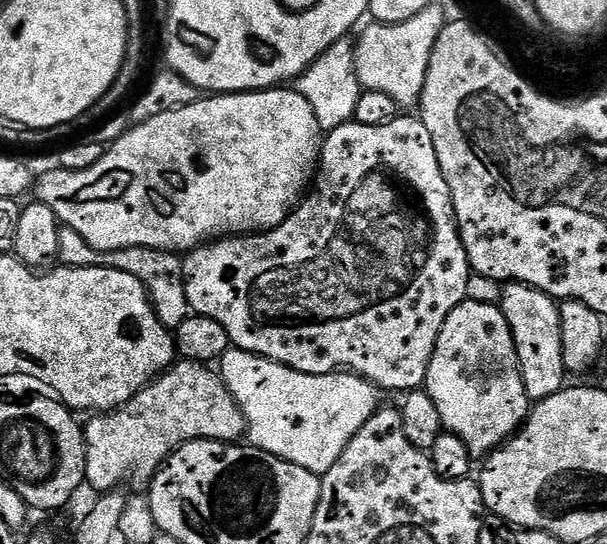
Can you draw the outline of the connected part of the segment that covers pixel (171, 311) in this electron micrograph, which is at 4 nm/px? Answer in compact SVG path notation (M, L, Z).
M61 225L58 232L59 261L66 266L105 266L122 272L130 272L130 276L138 279L148 289L148 299L156 309L163 326L175 331L182 320L190 317L186 284L184 283L184 264L179 253L170 250L155 250L145 246L135 246L125 250L99 250L91 246L74 228Z

